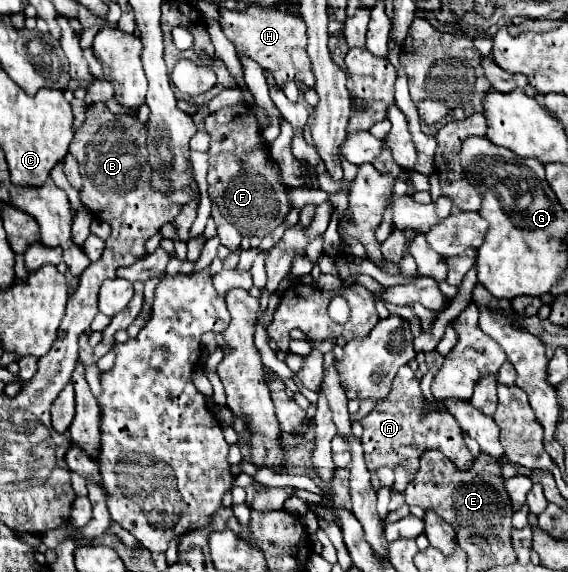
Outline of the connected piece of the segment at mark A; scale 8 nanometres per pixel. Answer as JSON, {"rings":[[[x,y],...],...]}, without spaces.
{"rings":[[[409,366],[399,368],[389,396],[383,398],[369,416],[361,418],[361,424],[364,459],[371,473],[375,473],[379,466],[395,468],[399,462],[409,462],[407,470],[415,474],[419,468],[419,456],[429,448],[441,450],[449,460],[457,464],[457,468],[469,468],[473,464],[473,454],[467,450],[455,418],[449,412],[425,410],[425,396]]]}

